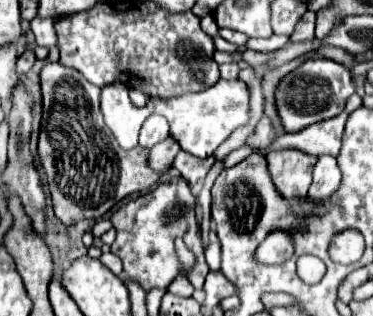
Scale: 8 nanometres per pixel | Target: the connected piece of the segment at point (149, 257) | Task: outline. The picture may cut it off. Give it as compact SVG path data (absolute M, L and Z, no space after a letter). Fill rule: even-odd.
M180 177L172 183L162 183L138 199L122 205L112 215L112 225L116 229L116 241L112 243L112 253L118 255L124 263L124 273L138 281L146 291L152 287L168 289L168 285L174 281L176 275L186 273L186 277L192 281L194 289L202 289L204 279L208 275L208 265L204 261L204 249L202 241L198 237L198 223L196 223L196 199L190 193L188 183ZM182 237L186 247L194 253L196 263L190 271L178 261L174 239Z

